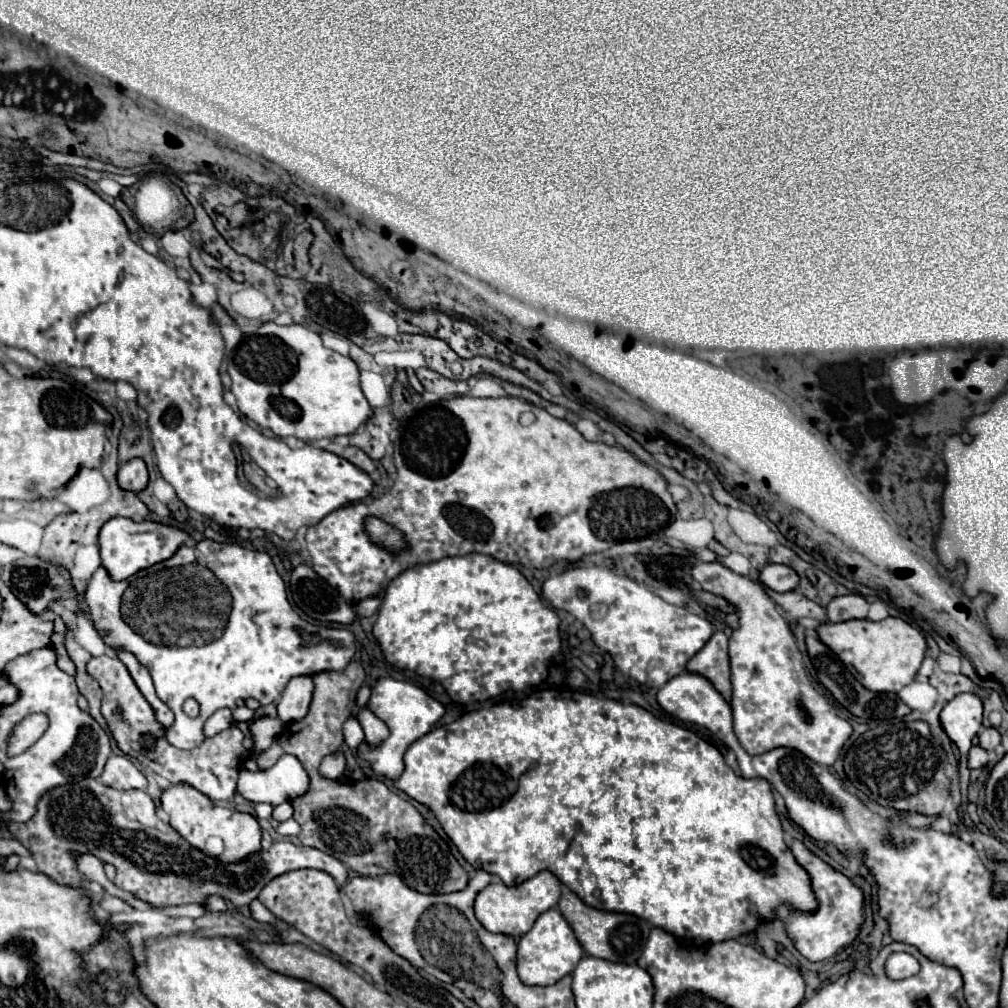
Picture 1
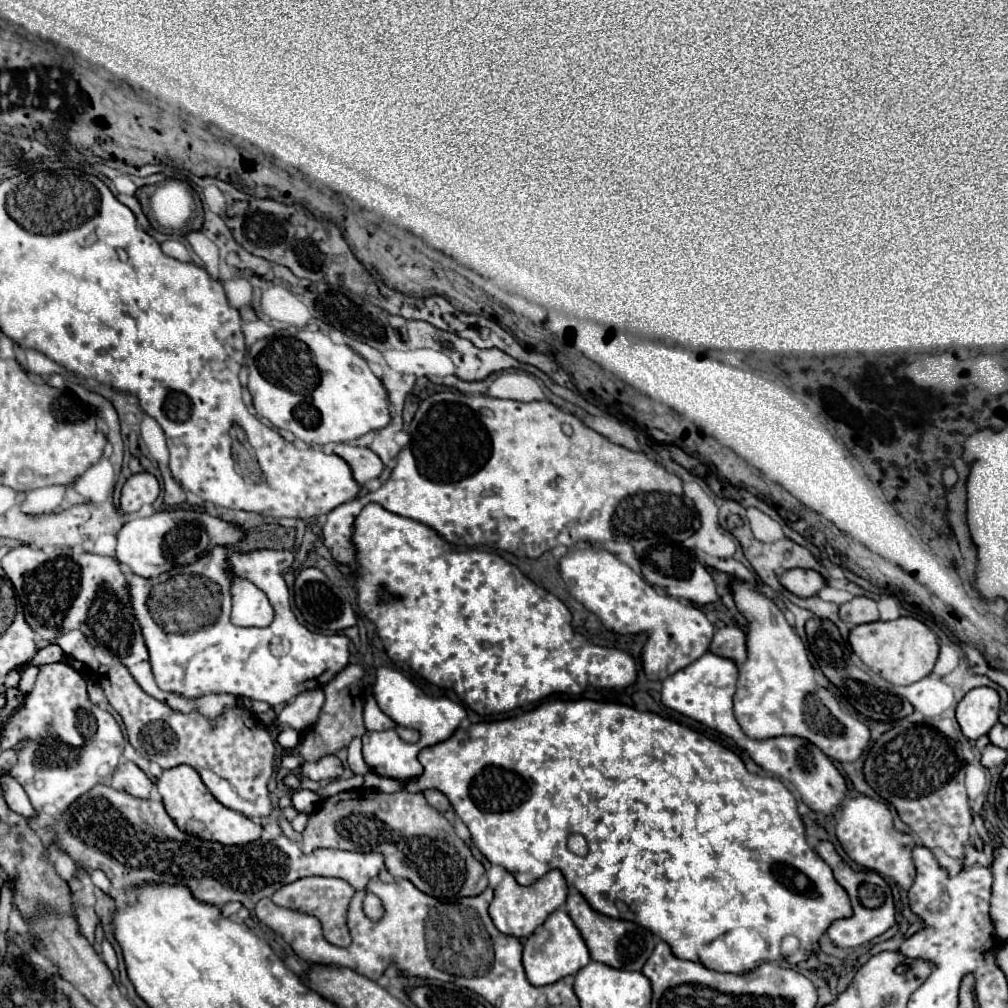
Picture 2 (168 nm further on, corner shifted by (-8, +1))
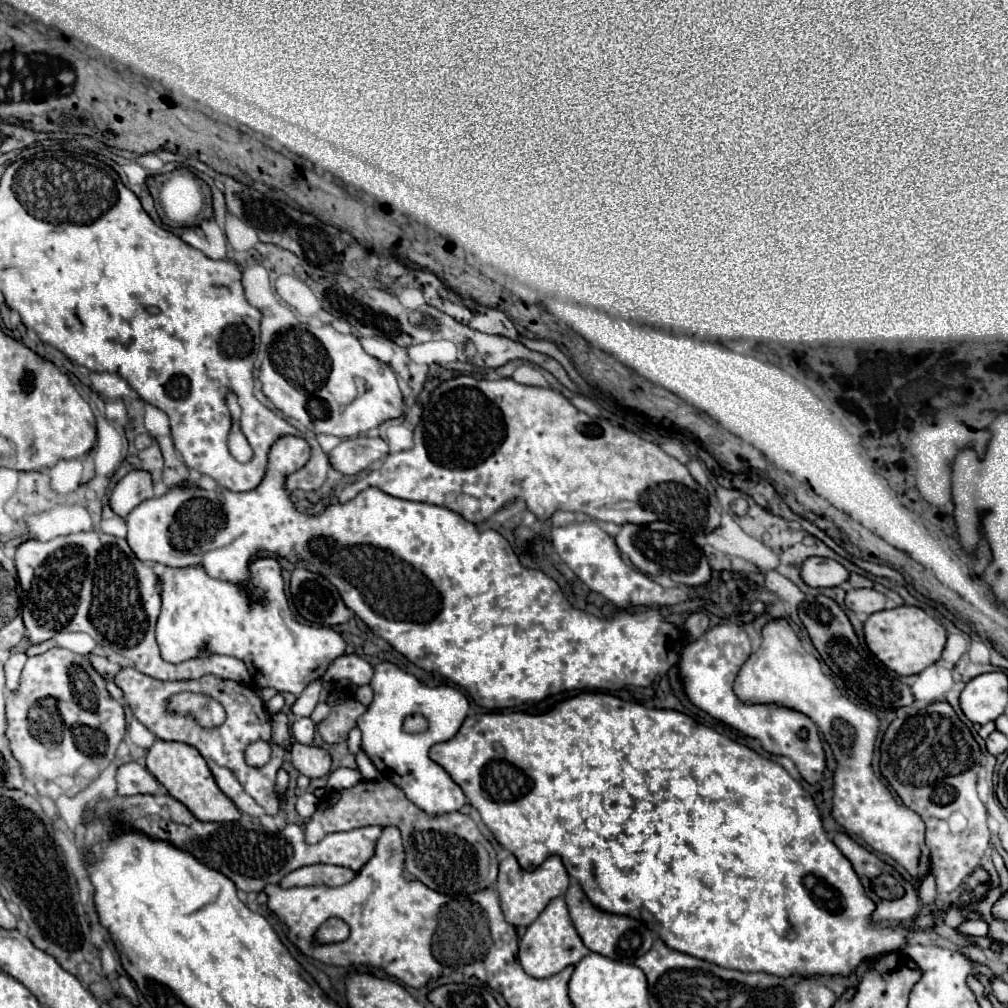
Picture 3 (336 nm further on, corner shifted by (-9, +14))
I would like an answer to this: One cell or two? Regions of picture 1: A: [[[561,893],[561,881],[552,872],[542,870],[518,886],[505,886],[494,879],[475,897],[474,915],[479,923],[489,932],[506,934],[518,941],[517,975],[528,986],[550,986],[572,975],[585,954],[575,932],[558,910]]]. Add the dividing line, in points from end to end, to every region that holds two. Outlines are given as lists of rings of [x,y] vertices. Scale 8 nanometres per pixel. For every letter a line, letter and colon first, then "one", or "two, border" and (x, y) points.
A: two, border (557, 907), (546, 909), (517, 940)

